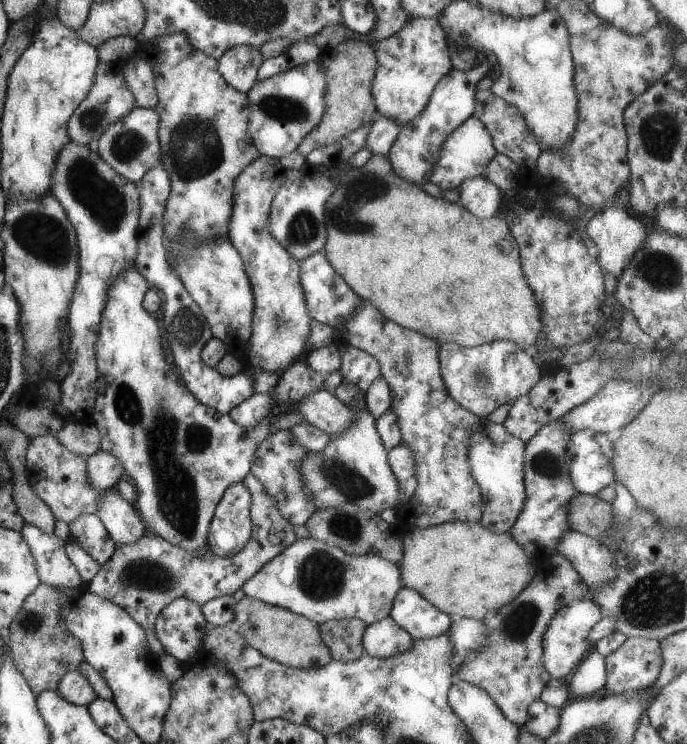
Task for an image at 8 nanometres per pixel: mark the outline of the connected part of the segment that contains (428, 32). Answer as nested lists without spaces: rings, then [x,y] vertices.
[[[413,17],[392,38],[374,44],[377,67],[372,94],[378,112],[389,119],[407,125],[428,104],[436,83],[455,64],[449,55],[441,24],[430,17]]]

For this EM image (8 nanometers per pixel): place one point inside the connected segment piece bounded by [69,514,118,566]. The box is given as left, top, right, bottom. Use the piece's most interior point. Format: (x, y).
(88, 531)

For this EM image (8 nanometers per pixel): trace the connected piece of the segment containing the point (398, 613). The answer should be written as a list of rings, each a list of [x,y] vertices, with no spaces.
[[[404,586],[394,599],[390,616],[414,639],[443,635],[453,623],[451,616],[438,610],[417,590]]]

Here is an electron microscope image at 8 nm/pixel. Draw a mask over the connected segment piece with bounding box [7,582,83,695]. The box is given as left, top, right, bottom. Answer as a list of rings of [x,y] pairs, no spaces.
[[[41,582],[38,588],[26,598],[7,630],[7,646],[11,657],[35,695],[45,690],[56,691],[61,678],[68,671],[76,670],[83,660],[83,648],[80,648],[80,644],[74,644],[74,646],[53,644],[55,640],[69,635],[61,624],[61,608],[67,598],[56,587]]]

